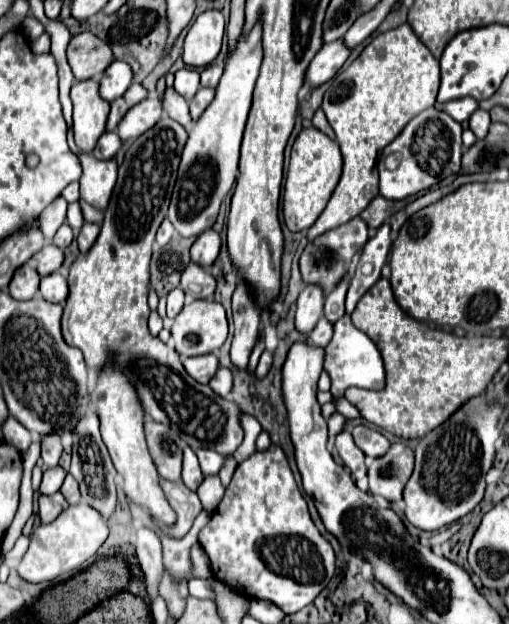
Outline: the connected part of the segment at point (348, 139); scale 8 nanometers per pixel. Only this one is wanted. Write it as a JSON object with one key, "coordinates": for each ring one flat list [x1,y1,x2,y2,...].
{"coordinates":[[407,23,377,35,361,51,361,55,331,81,321,109,337,135,337,143,343,153,343,175,325,211,307,231,309,241,351,221,371,203,371,199,379,193,377,161,381,151,415,115,435,105,437,91,439,61]]}

